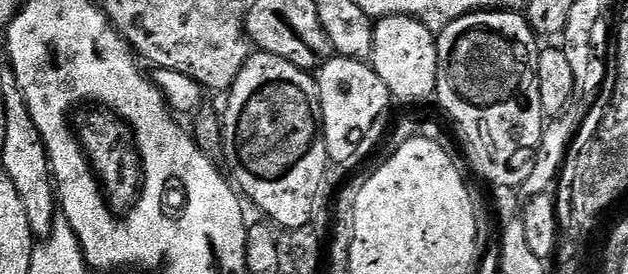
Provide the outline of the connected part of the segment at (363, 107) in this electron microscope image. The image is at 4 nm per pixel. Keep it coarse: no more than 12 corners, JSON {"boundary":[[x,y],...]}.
{"boundary":[[369,62],[316,72],[326,158],[358,167],[378,147],[392,96]]}

